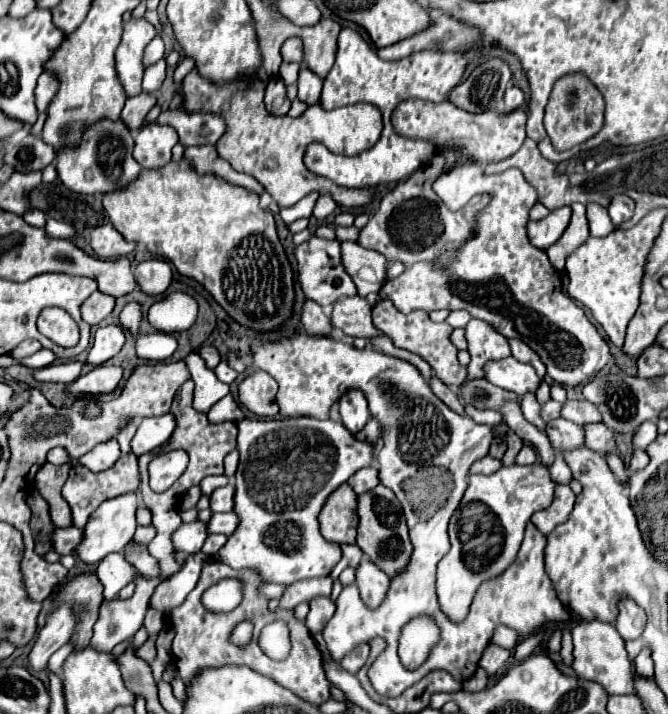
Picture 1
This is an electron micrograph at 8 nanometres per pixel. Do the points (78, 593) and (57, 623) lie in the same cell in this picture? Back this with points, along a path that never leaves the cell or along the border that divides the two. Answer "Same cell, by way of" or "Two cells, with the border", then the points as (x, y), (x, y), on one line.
Two cells, with the border (56, 606), (63, 604), (72, 604), (72, 608), (75, 609), (75, 634), (71, 635), (70, 642)

